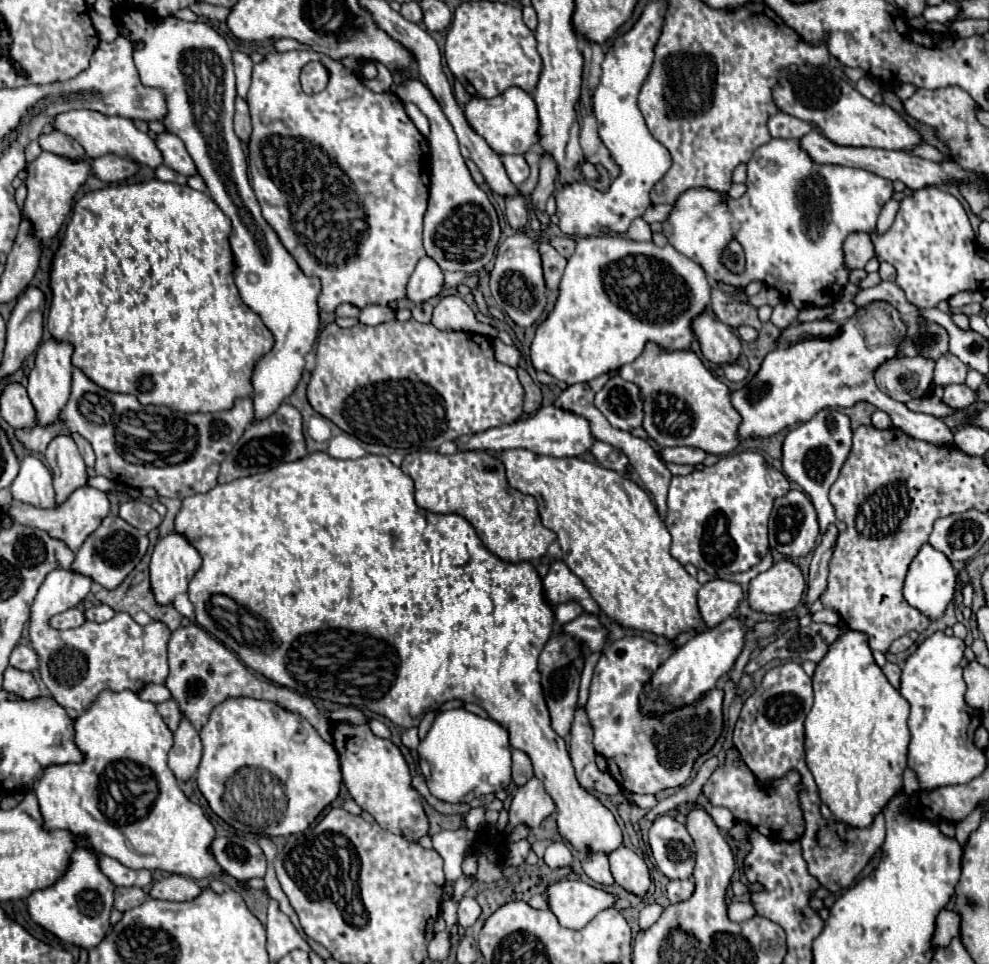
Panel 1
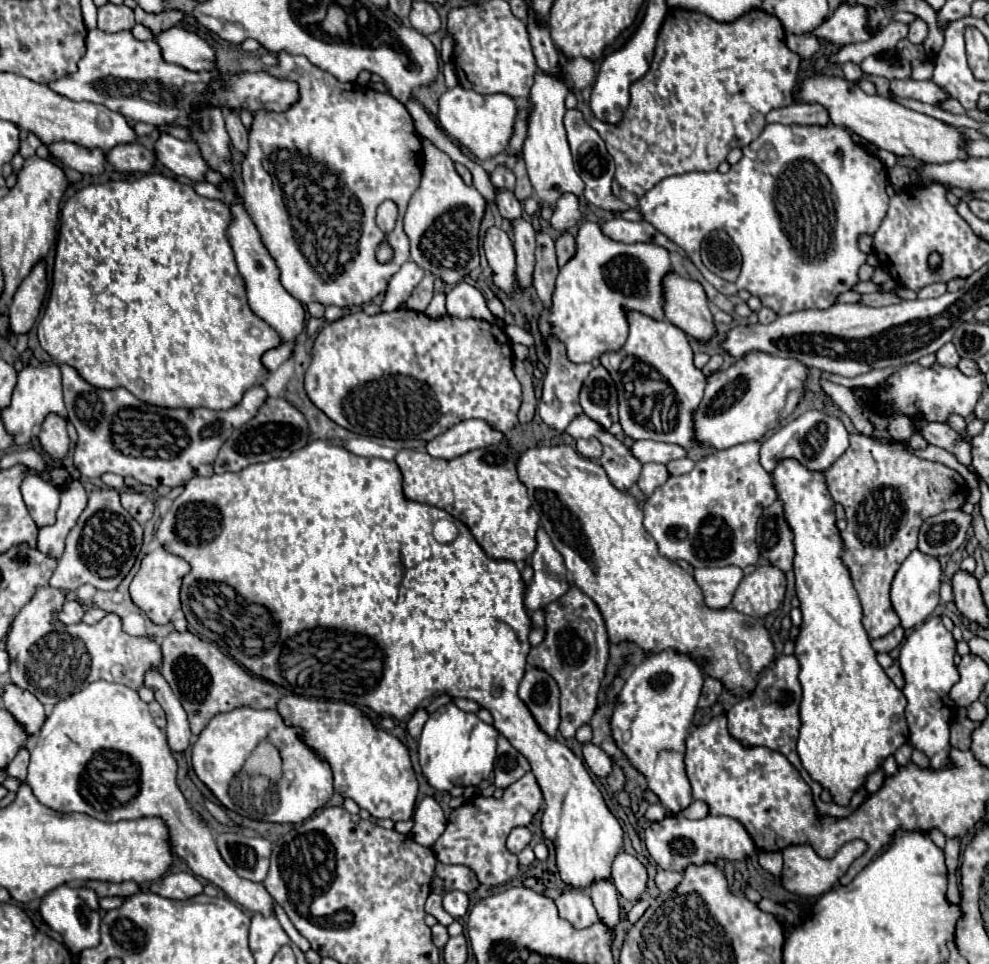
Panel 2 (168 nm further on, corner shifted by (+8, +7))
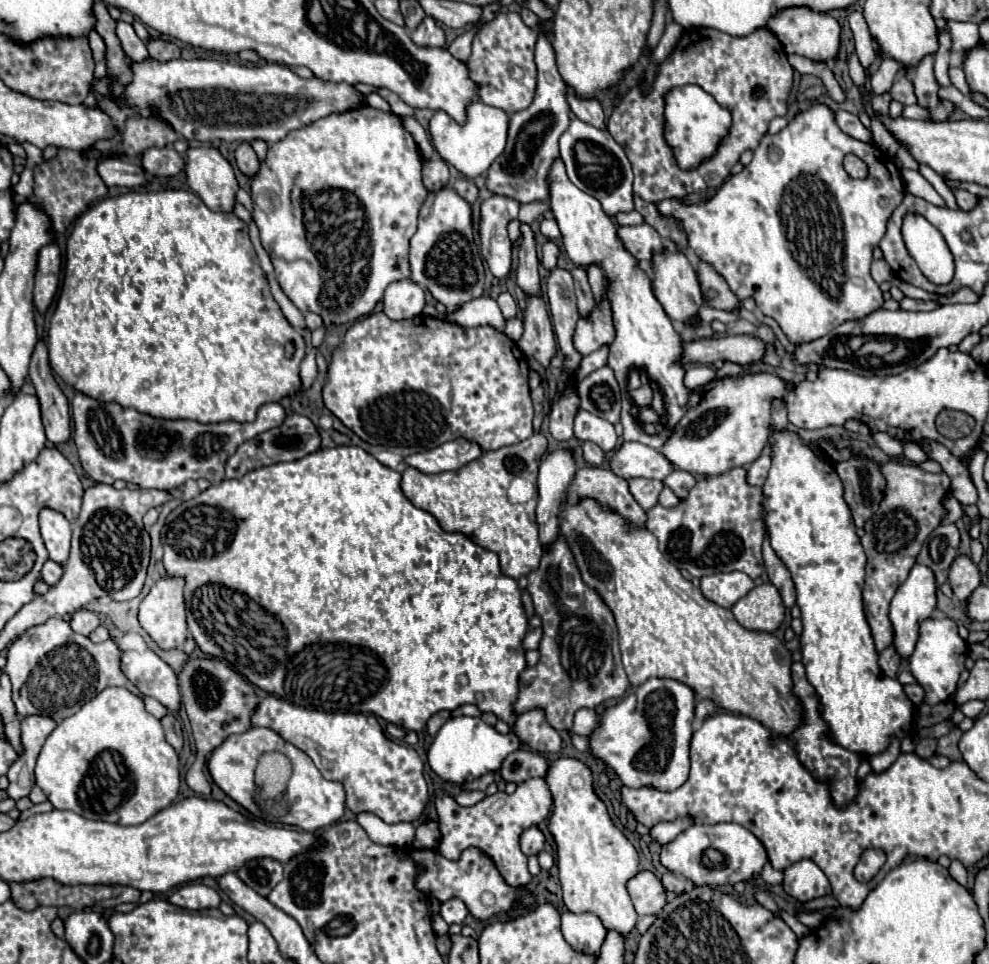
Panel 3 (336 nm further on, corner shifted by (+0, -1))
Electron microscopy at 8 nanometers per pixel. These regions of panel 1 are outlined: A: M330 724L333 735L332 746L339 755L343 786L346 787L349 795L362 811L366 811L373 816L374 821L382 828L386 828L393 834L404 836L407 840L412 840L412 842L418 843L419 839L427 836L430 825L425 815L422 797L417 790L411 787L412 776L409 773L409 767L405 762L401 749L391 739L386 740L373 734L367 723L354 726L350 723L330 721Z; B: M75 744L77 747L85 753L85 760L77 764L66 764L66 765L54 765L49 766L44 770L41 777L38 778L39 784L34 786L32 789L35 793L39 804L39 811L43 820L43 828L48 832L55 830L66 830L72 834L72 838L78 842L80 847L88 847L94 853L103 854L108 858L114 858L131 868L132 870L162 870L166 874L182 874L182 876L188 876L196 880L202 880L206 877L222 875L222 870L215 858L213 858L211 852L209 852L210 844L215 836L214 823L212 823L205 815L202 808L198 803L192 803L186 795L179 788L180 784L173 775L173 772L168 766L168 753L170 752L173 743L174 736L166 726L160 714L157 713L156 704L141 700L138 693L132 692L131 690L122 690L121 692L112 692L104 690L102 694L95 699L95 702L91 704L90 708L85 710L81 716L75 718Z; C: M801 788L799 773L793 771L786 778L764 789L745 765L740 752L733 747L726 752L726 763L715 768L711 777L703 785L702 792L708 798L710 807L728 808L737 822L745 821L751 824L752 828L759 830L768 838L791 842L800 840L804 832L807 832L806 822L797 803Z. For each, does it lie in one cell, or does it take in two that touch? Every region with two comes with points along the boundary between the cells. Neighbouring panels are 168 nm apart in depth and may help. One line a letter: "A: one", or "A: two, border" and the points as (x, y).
A: one
B: one
C: one

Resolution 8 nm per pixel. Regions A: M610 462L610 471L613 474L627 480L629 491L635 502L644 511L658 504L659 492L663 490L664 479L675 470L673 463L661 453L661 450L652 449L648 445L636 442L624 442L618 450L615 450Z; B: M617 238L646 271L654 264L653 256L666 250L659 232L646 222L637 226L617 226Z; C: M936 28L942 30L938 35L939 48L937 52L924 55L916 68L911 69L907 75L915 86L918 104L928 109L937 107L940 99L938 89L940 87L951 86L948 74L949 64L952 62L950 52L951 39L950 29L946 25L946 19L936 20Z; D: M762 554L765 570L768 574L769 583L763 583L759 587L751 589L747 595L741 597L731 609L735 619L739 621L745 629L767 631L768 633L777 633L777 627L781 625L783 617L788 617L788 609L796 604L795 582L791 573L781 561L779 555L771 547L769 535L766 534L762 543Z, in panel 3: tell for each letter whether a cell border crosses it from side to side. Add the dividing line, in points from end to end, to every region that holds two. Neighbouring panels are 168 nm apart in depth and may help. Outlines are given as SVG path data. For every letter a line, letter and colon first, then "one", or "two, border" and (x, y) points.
A: two, border (626, 479), (631, 477), (647, 477), (657, 478), (663, 482)
B: one
C: two, border (935, 53), (933, 75), (939, 85)
D: two, border (770, 581), (778, 590), (783, 605), (787, 610)

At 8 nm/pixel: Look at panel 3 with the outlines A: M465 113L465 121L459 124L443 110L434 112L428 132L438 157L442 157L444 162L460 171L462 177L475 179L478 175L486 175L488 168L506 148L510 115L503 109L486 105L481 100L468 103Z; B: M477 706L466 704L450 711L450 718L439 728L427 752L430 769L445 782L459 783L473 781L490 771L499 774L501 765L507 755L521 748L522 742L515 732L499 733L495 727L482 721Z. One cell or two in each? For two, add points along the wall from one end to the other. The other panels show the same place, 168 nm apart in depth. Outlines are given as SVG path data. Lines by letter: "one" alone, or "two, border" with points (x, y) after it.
A: one
B: two, border (450, 716), (469, 715), (479, 717)

